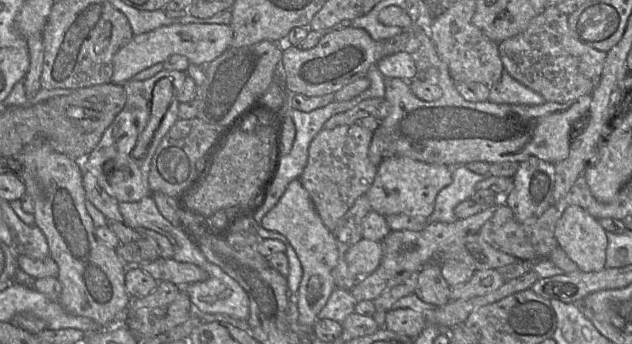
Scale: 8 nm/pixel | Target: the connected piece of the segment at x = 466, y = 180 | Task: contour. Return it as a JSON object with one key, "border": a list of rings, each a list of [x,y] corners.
{"border":[[[464,165],[451,169],[452,182],[438,193],[428,222],[452,223],[458,220],[455,207],[465,200],[470,200],[476,192],[476,184],[488,177],[474,173]]]}

